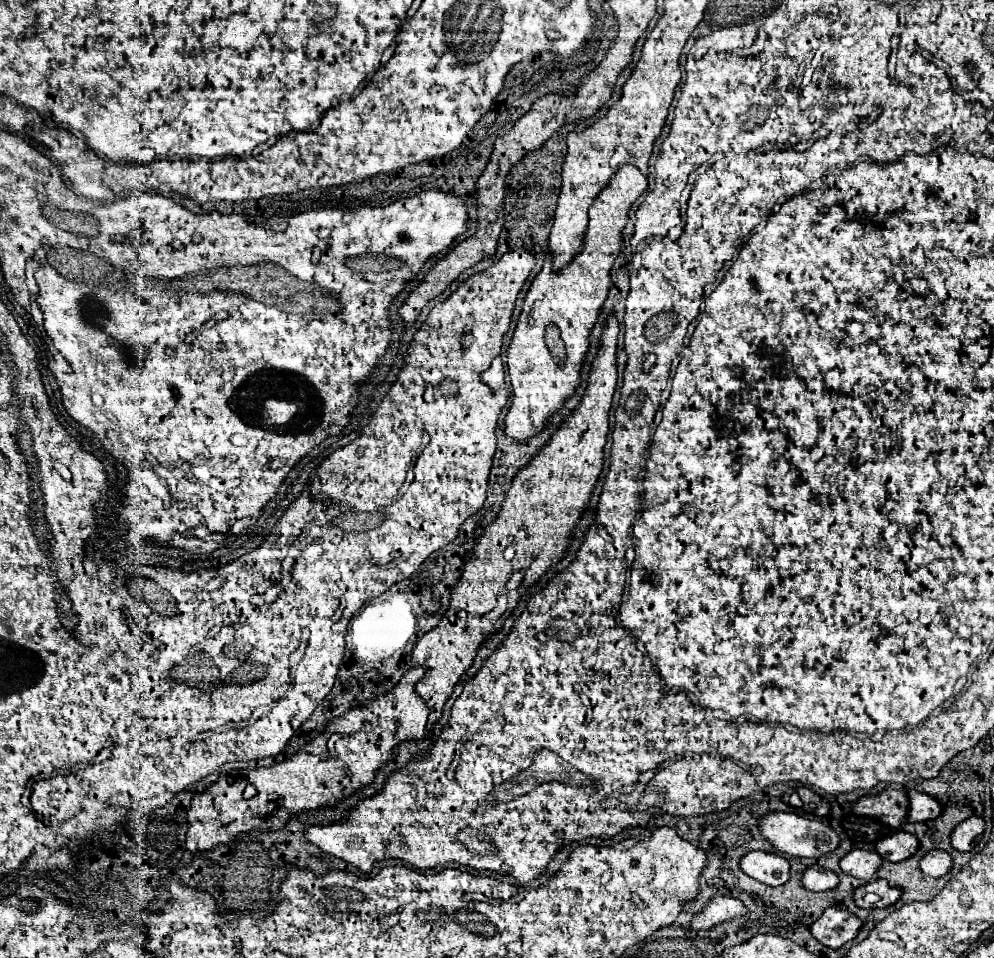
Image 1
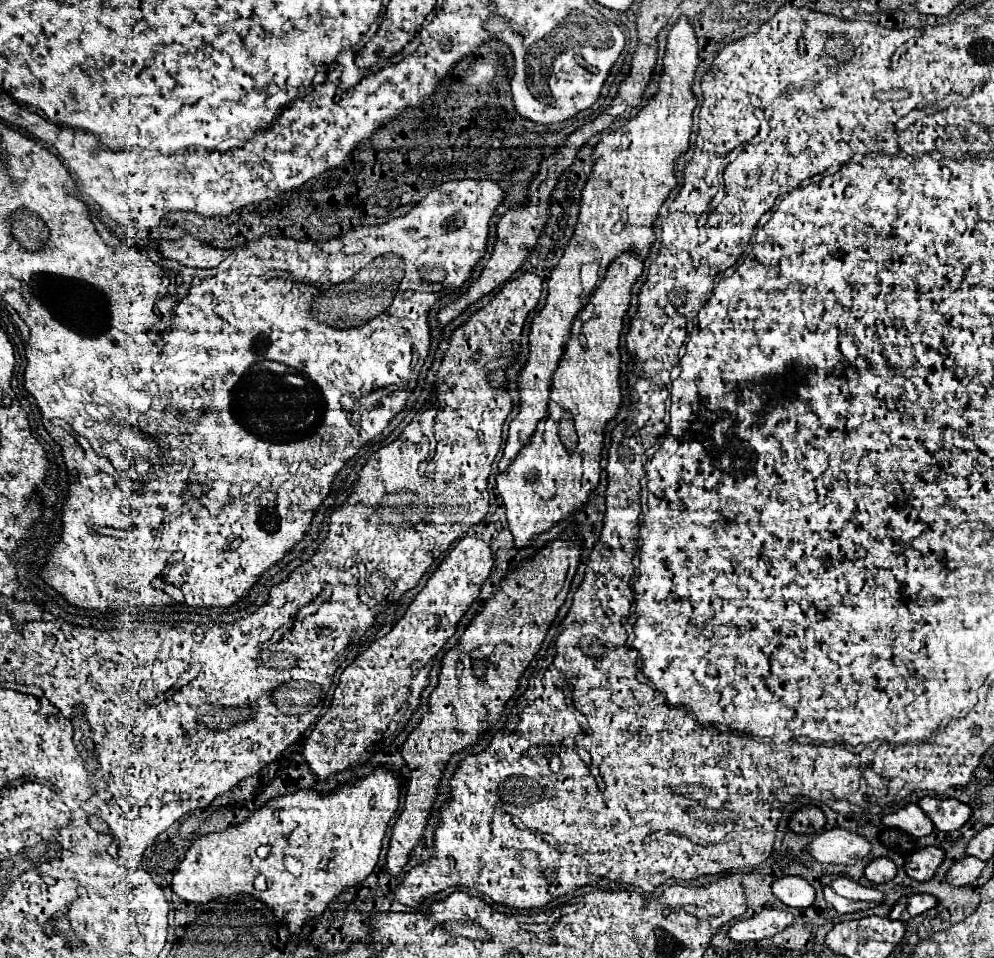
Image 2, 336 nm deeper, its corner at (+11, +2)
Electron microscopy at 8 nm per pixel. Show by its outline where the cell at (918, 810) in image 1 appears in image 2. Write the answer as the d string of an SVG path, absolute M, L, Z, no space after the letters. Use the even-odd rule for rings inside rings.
M921 798L919 800L921 810L933 820L935 830L941 832L953 832L959 830L969 818L971 818L971 806L955 800L955 798Z

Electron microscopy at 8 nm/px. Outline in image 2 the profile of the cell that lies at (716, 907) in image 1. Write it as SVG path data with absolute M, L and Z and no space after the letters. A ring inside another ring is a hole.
M763 910L761 914L755 914L749 920L741 920L735 926L729 928L729 938L735 942L753 942L769 938L785 928L793 926L793 914L785 910Z

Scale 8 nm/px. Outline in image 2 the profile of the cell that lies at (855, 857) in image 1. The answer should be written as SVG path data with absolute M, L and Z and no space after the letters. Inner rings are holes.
M875 858L867 868L865 868L865 878L871 880L873 884L883 884L893 880L897 874L897 868L893 860L889 858Z

